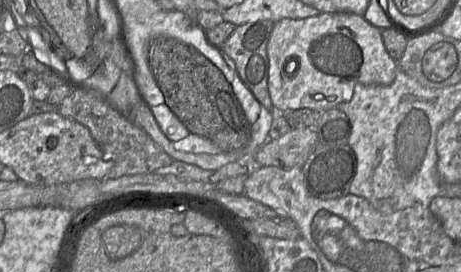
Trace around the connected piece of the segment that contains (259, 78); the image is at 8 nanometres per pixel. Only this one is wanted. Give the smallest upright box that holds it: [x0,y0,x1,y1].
[218,20,274,111]

